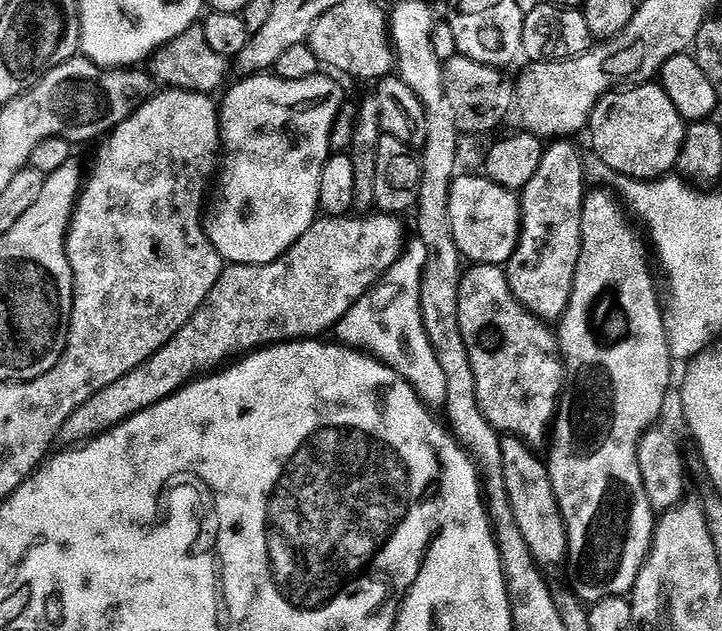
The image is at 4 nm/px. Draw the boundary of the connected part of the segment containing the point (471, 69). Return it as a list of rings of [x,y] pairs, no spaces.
[[[456,56],[443,61],[444,69],[444,101],[454,120],[456,131],[486,132],[494,127],[504,115],[509,115],[515,99],[513,81],[508,81],[508,72],[492,68],[489,64],[474,62],[468,56]]]

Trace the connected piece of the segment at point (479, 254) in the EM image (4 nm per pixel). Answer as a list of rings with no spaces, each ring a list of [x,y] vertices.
[[[483,174],[457,175],[450,190],[450,226],[454,230],[454,242],[465,261],[472,264],[507,265],[508,259],[516,253],[516,244],[520,241],[520,202],[517,193],[507,192],[502,186],[490,182]]]

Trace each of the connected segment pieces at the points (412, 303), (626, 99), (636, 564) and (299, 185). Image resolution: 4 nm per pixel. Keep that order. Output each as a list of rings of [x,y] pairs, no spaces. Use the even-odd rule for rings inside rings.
[[[409,243],[387,277],[370,289],[342,317],[334,332],[340,335],[337,336],[339,343],[393,368],[429,409],[440,410],[446,398],[446,376],[442,374],[442,366],[438,366],[432,344],[428,340],[428,331],[424,328],[424,316],[420,312],[420,277],[424,274],[427,260],[423,244]]]
[[[640,82],[601,98],[592,108],[586,136],[592,139],[591,151],[606,162],[610,170],[629,180],[659,180],[676,167],[685,127],[685,120],[678,114],[674,102],[670,102],[666,90],[656,82]]]
[[[592,190],[585,195],[582,206],[582,248],[578,254],[578,264],[572,283],[572,293],[568,308],[564,316],[558,322],[558,356],[562,361],[563,375],[566,383],[562,388],[562,395],[558,401],[558,407],[554,417],[554,423],[550,428],[550,439],[547,441],[548,456],[546,465],[550,482],[554,488],[554,494],[558,500],[560,514],[564,519],[564,526],[568,531],[568,553],[566,569],[568,568],[567,587],[572,589],[573,594],[584,601],[585,605],[597,604],[600,600],[614,598],[615,596],[627,597],[632,587],[636,584],[638,574],[642,570],[644,560],[652,551],[652,533],[654,531],[654,513],[650,502],[646,498],[646,490],[642,482],[642,470],[638,470],[638,446],[645,432],[653,427],[652,424],[660,416],[664,408],[664,399],[668,396],[668,383],[672,380],[672,367],[674,361],[668,343],[666,342],[666,330],[664,329],[664,314],[662,302],[656,298],[656,286],[648,274],[648,266],[636,246],[636,240],[621,212],[621,210],[606,196],[602,190]]]
[[[252,74],[240,78],[232,89],[229,87],[223,93],[224,104],[222,100],[219,105],[222,167],[214,195],[206,208],[204,228],[214,250],[218,250],[228,264],[274,262],[286,254],[286,250],[290,250],[290,246],[294,246],[294,242],[298,242],[298,238],[302,238],[302,234],[306,234],[317,220],[320,207],[318,186],[330,155],[330,134],[341,108],[346,104],[344,92],[340,89],[341,81],[324,75],[283,80],[275,74]]]

